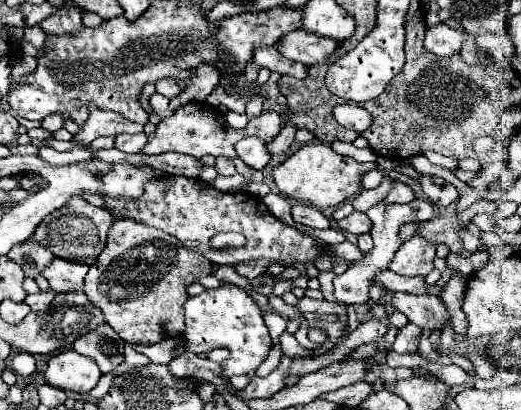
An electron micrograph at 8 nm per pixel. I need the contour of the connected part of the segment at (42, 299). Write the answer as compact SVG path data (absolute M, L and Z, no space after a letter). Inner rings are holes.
M39 291L39 293L33 293L33 295L27 295L25 297L25 303L33 309L33 311L45 311L49 307L49 303L53 301L55 297L55 291Z

